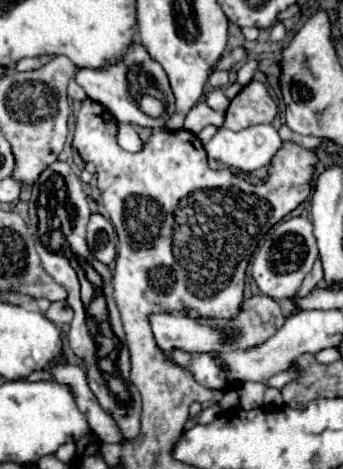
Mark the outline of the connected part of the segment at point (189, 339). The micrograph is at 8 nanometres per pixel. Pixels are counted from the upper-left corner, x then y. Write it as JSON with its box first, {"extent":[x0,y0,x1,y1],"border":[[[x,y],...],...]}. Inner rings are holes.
{"extent":[149,312,223,352],"border":[[[179,312],[151,314],[149,324],[155,342],[163,352],[171,348],[179,348],[185,352],[223,350],[223,344],[219,344],[219,336],[215,336],[211,328],[203,328],[203,324],[195,324],[193,318],[179,316]]]}

